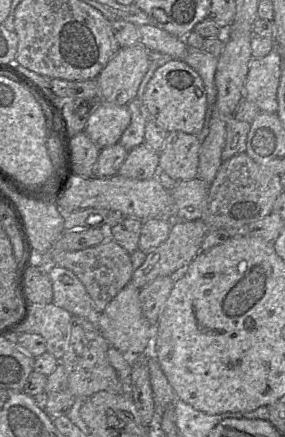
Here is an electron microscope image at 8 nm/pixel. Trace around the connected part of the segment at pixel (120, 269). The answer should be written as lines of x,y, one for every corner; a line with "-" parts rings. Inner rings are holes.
110,237
101,244
78,251
58,254
49,252
48,260
52,265
58,265
74,272
85,286
99,313
102,313
107,304
131,281
134,272
130,254

